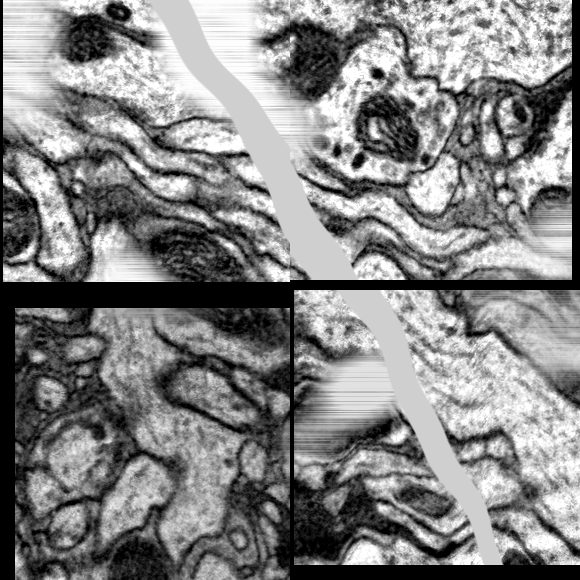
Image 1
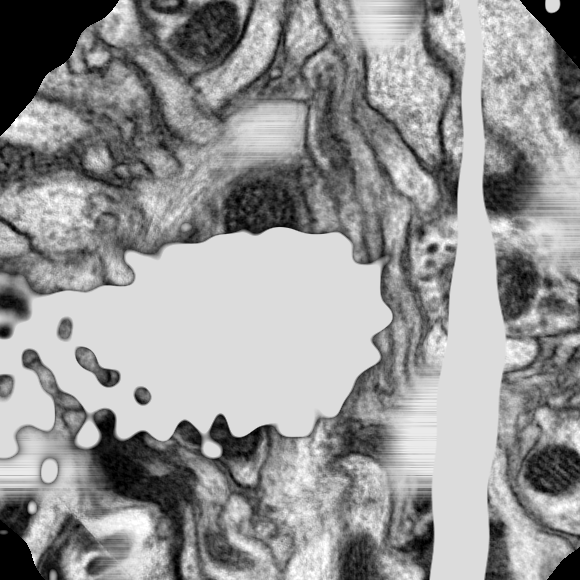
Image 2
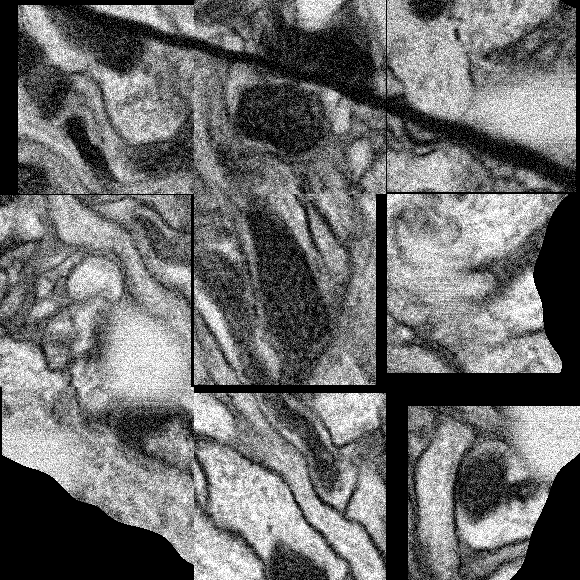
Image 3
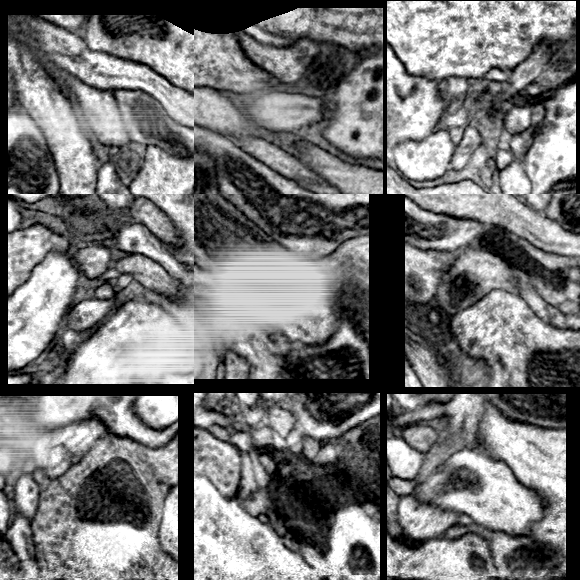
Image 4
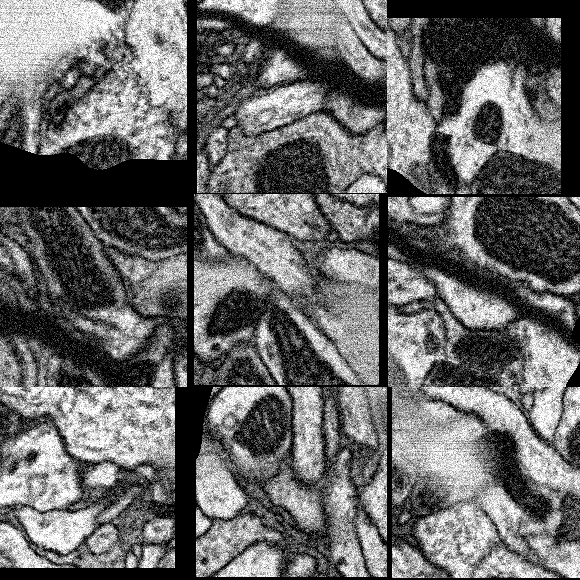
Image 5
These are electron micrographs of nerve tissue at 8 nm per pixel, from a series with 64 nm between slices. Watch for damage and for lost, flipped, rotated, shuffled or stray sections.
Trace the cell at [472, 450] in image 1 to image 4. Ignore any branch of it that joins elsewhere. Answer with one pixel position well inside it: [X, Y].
[423, 439]

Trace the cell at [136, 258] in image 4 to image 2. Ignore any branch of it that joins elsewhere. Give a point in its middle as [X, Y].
[158, 160]

